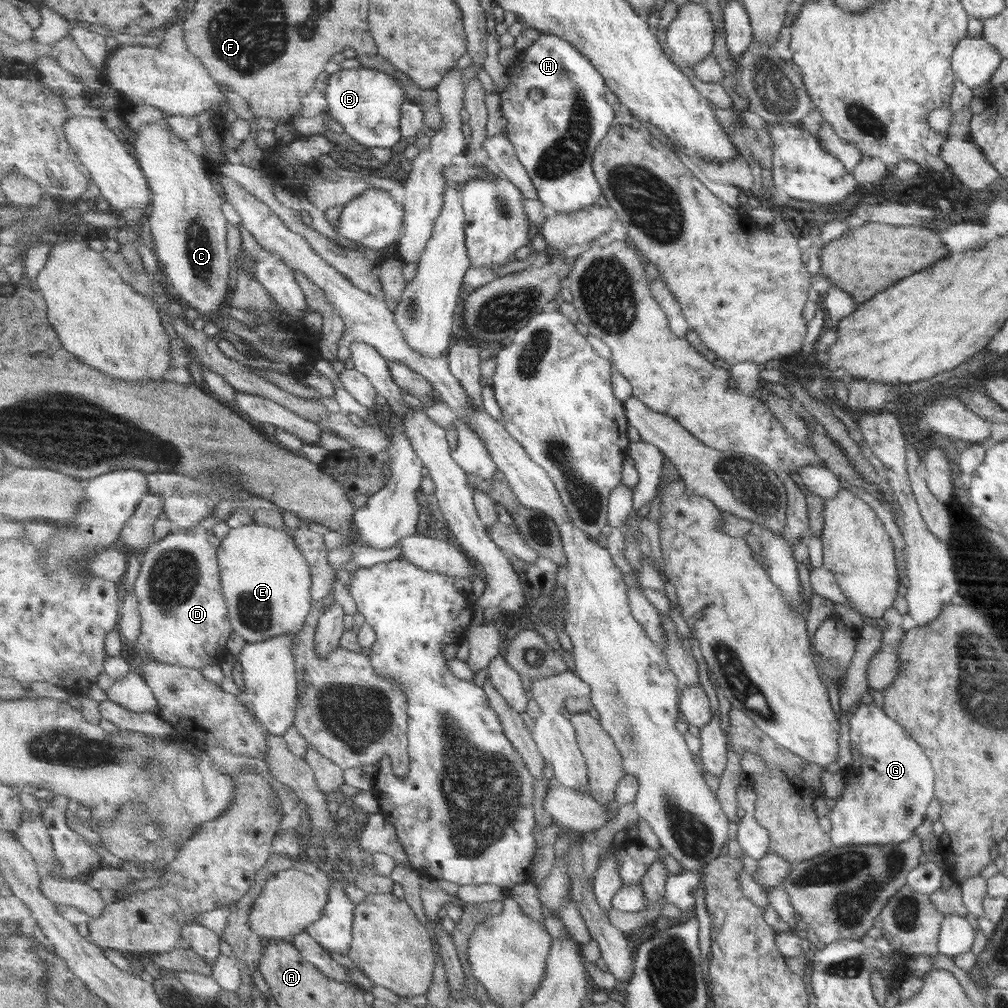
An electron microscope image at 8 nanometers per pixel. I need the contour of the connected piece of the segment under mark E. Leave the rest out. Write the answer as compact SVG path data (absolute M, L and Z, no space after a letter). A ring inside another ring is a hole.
M257 523L230 527L228 535L222 539L222 546L218 548L218 561L223 594L230 608L230 621L239 637L249 643L258 643L274 636L301 632L313 607L312 574L310 564L295 546L289 532Z

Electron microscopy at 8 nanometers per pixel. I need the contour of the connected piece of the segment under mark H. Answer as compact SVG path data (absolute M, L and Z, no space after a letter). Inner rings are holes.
M550 32L539 33L537 40L535 40L527 49L519 51L519 56L520 58L517 62L509 67L512 78L510 86L508 86L508 88L502 93L499 92L499 106L503 112L503 117L507 122L505 133L514 144L517 158L523 163L523 166L525 166L529 173L529 177L533 180L533 183L537 188L539 199L544 202L544 205L551 214L573 213L585 209L586 207L591 207L591 205L595 205L597 200L599 200L599 196L604 195L601 185L594 173L594 152L597 150L597 147L600 145L603 138L605 138L605 135L611 130L613 120L617 118L617 116L615 116L615 110L611 107L612 105L605 100L605 94L610 91L610 88L606 85L606 80L602 73L599 72L598 68L595 68L595 65L589 60L589 58L583 56L583 53L579 52L579 49L575 48L575 45L572 45L569 41L561 39L560 36L555 36ZM530 88L542 89L541 94L543 94L543 96L539 101L536 102L535 100L531 100L531 96L529 96Z

